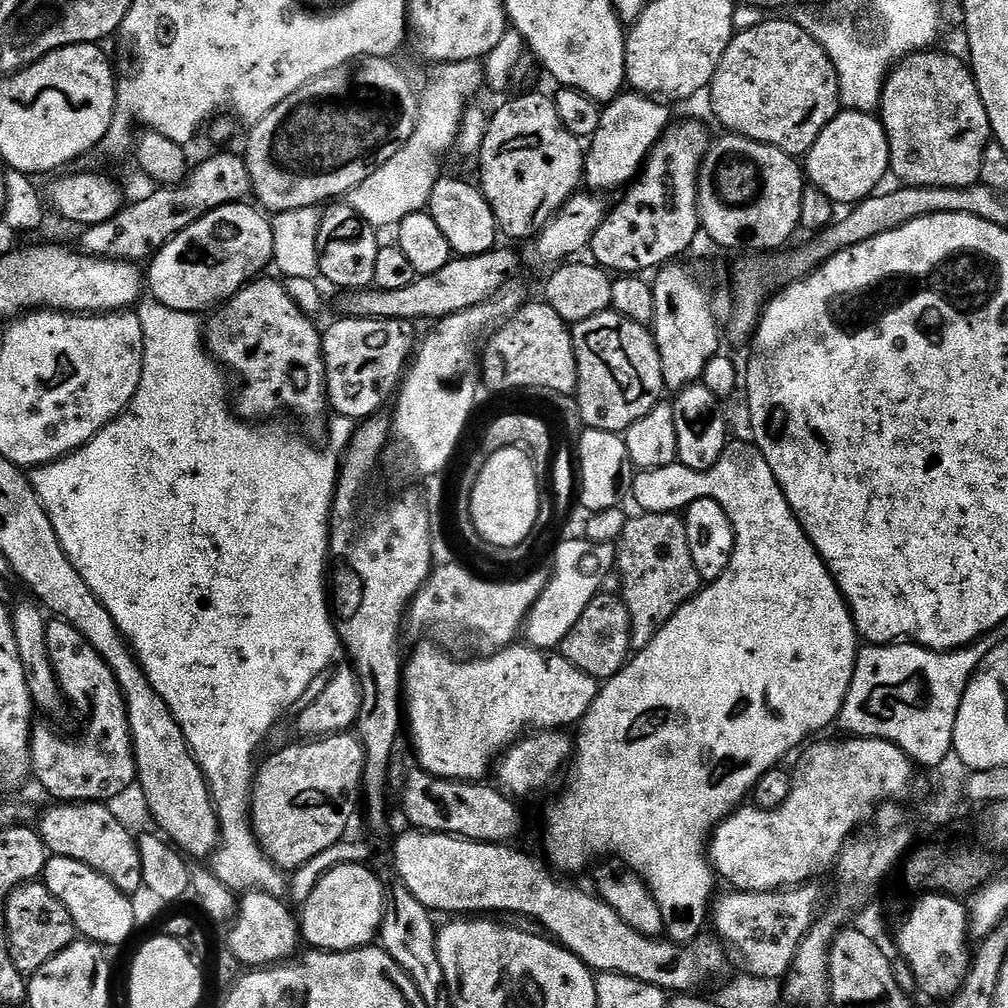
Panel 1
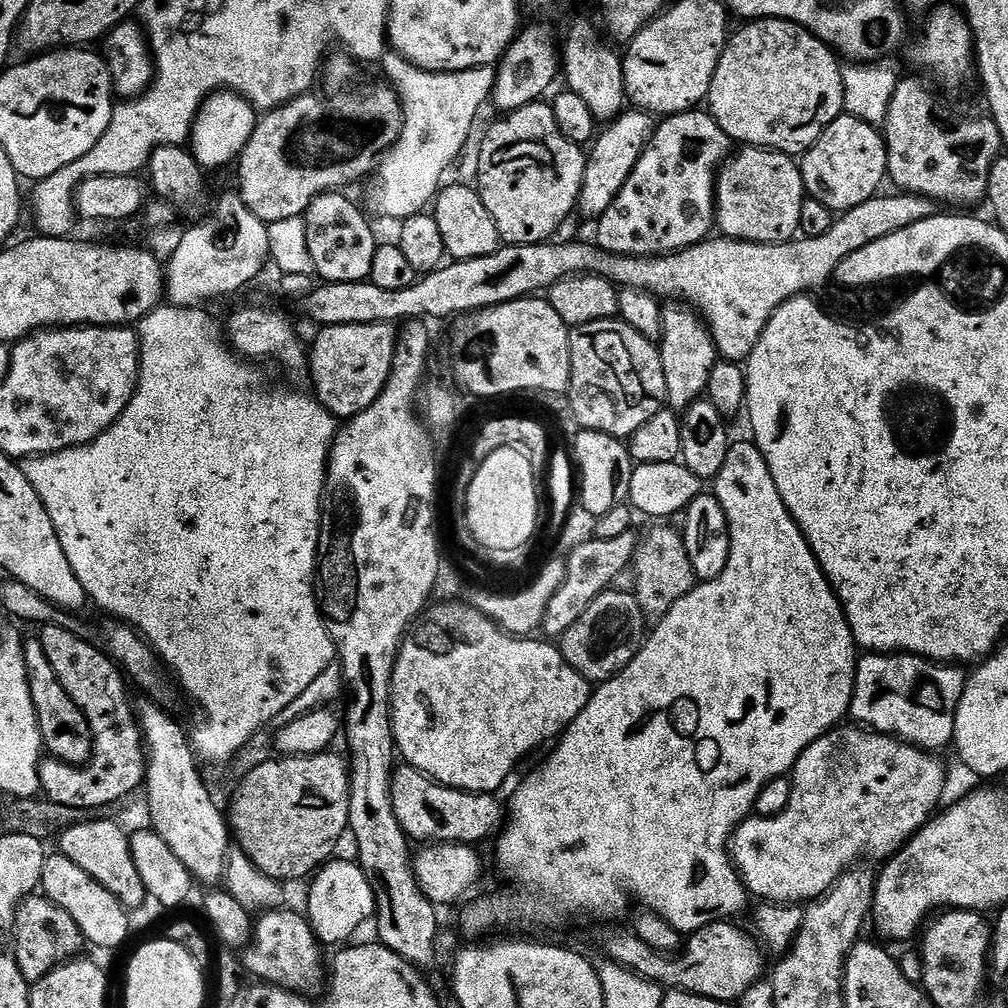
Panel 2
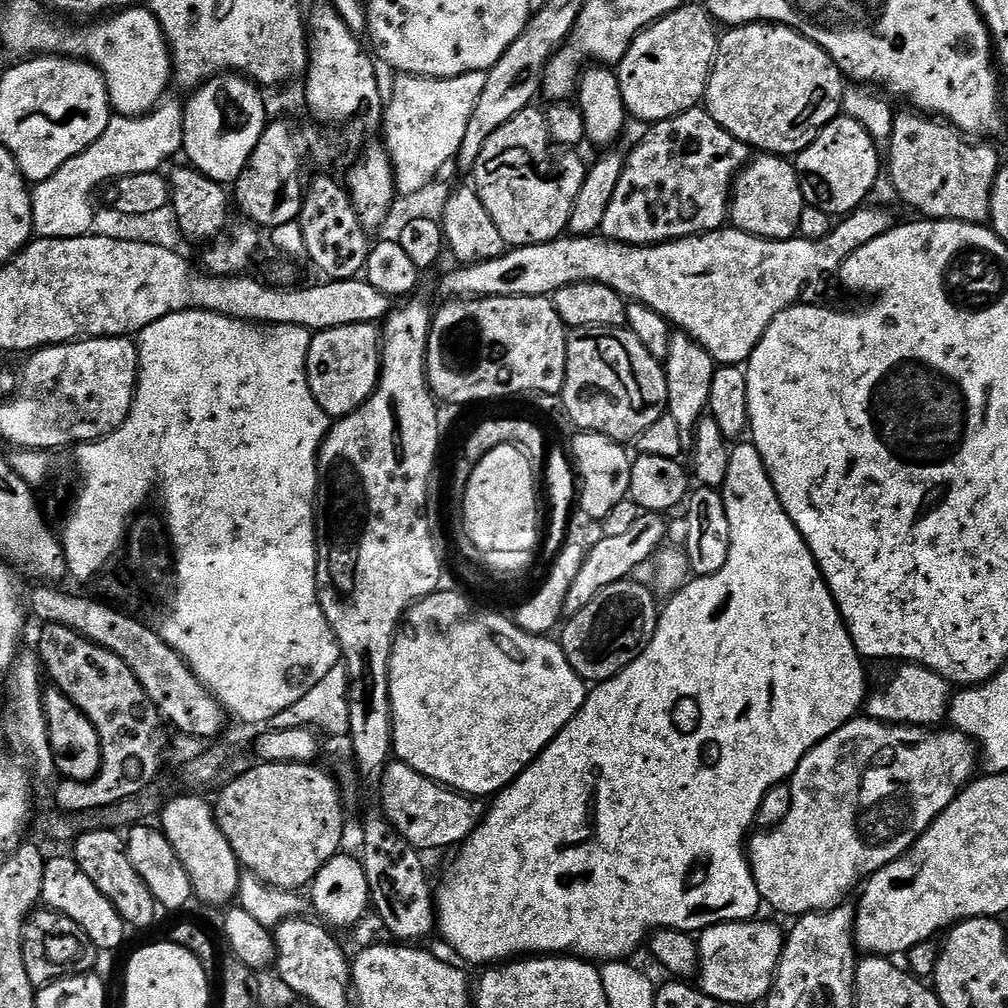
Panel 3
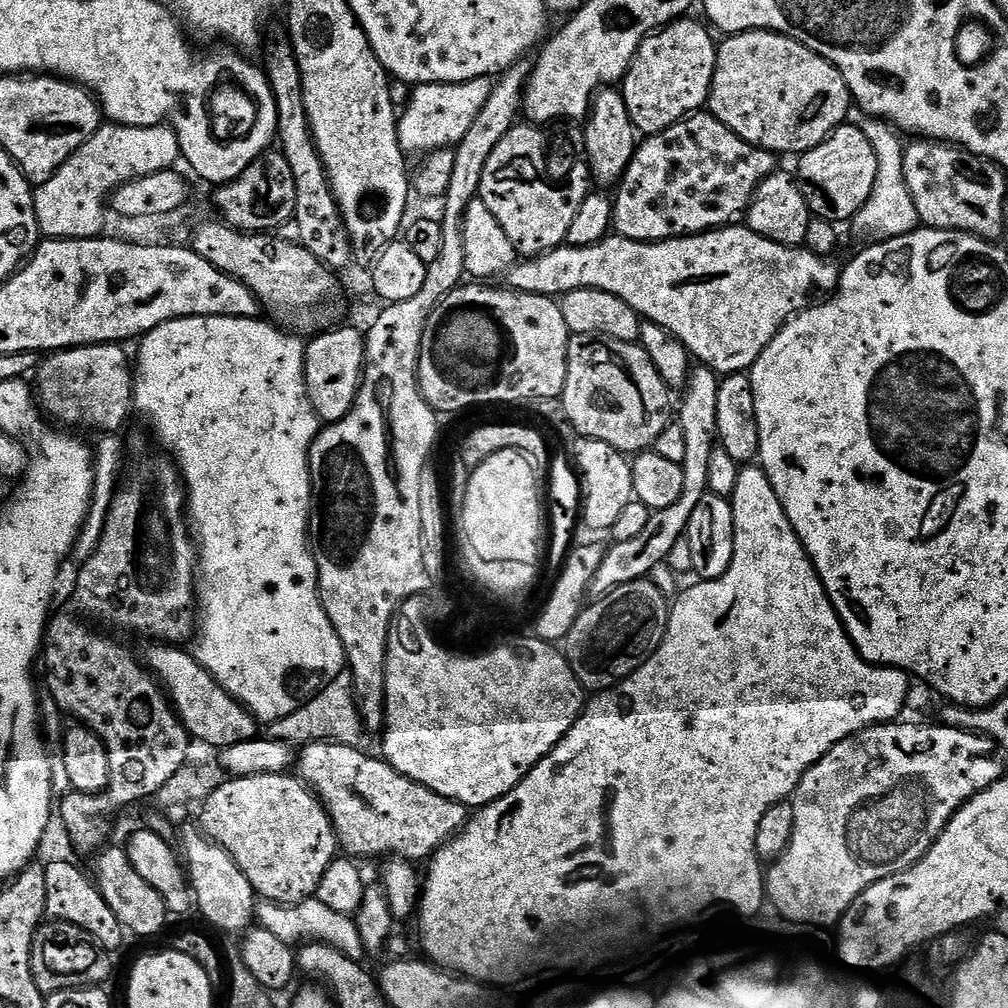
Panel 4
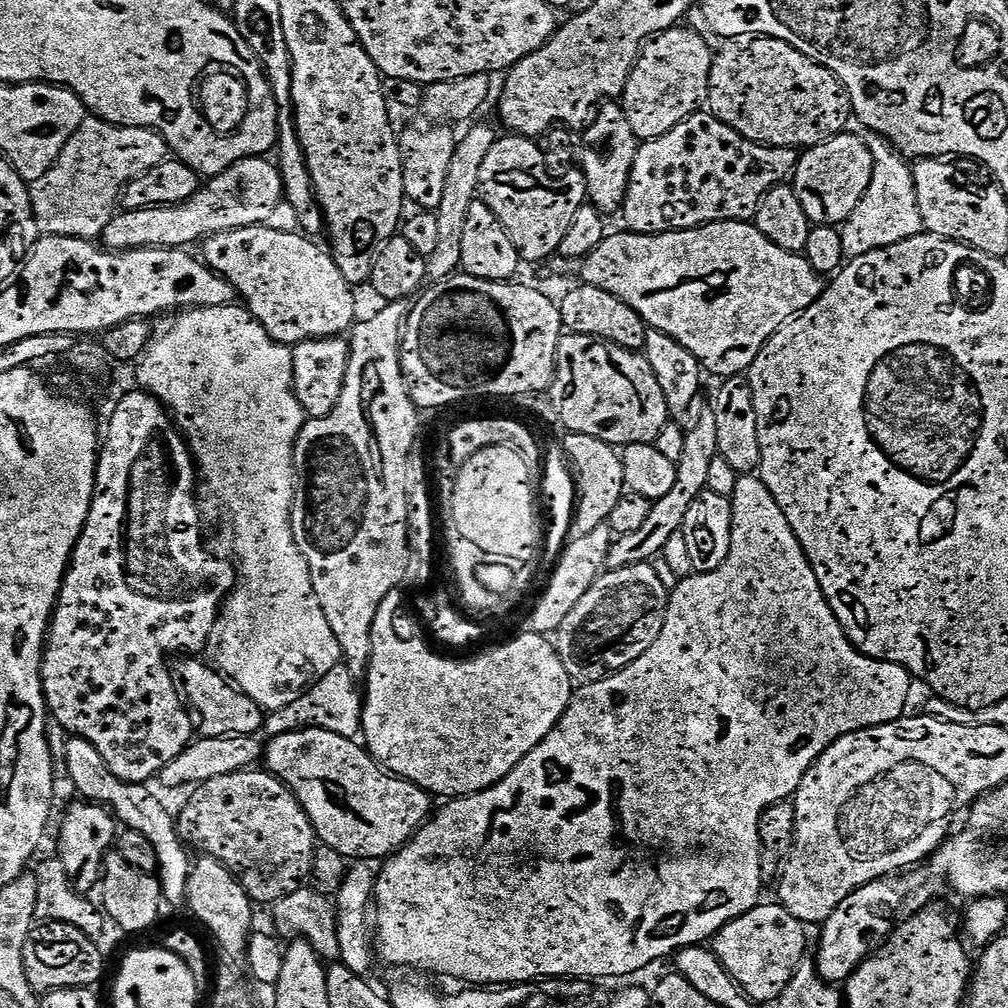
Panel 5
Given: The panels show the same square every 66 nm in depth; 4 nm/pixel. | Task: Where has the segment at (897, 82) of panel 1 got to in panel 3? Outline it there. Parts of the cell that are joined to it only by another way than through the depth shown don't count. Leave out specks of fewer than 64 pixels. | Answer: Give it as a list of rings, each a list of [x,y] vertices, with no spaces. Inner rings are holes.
[[[907,110],[897,115],[892,127],[890,147],[886,152],[886,174],[896,185],[897,197],[917,208],[921,217],[929,220],[961,220],[971,224],[984,224],[991,217],[990,200],[995,176],[1002,167],[1000,156],[991,148],[991,143],[973,138],[963,129],[932,114]]]

